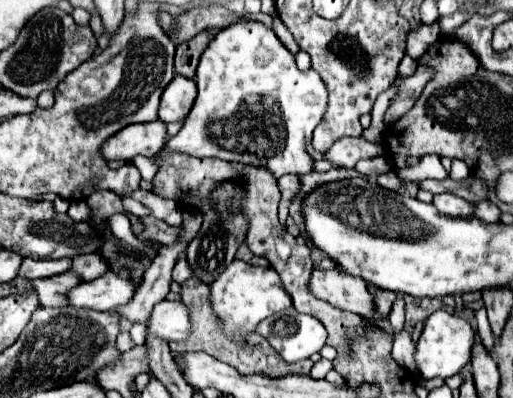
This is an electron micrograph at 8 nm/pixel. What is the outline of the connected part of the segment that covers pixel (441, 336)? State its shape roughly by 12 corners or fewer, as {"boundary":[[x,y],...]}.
{"boundary":[[446,310],[430,314],[416,344],[426,380],[458,374],[476,332]]}

